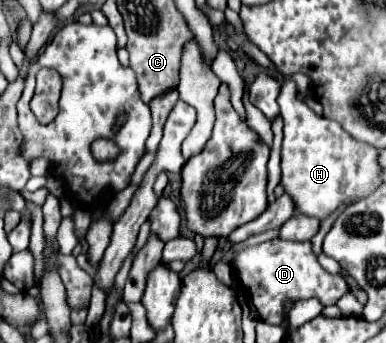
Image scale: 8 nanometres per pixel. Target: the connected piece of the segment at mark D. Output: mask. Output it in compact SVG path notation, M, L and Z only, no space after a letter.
M274 238L270 242L244 248L232 260L232 264L242 264L240 280L248 288L252 304L260 314L260 320L270 324L282 322L286 300L302 300L316 296L322 304L336 304L336 300L350 290L342 276L332 276L318 264L316 256L312 254L310 242L286 242Z

